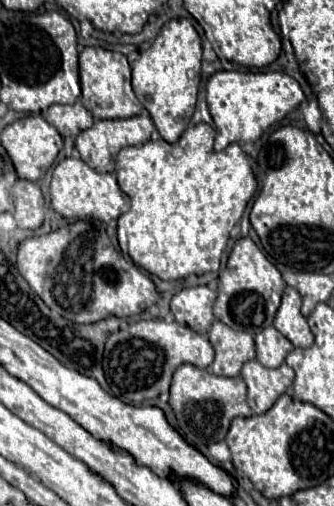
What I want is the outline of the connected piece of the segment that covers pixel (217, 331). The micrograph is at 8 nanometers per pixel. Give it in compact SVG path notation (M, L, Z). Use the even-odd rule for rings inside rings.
M221 321L211 325L209 341L215 349L215 361L211 363L211 371L215 375L235 377L239 375L243 363L255 359L253 337L245 331L235 331Z

